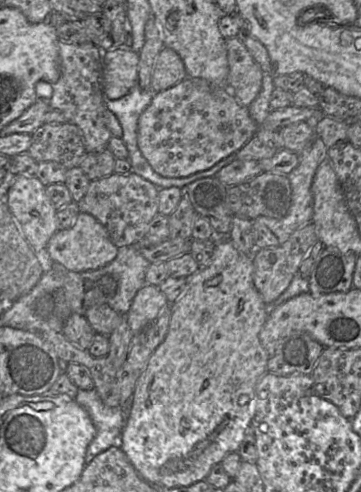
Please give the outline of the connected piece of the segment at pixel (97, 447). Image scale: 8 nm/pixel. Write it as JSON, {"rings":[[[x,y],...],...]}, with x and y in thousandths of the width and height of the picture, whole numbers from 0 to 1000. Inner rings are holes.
{"rings":[[[260,789],[219,791],[208,815],[241,835],[266,870],[266,886],[235,925],[241,945],[269,925],[327,902],[349,848],[338,829],[294,825]]]}

